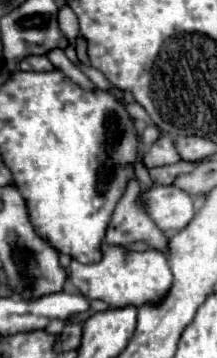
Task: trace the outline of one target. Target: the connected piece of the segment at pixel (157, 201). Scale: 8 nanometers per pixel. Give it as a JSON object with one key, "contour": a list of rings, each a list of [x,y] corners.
{"contour":[[[153,184],[143,190],[143,198],[139,198],[139,202],[143,202],[143,210],[151,214],[151,220],[163,232],[177,232],[195,216],[191,196],[177,186]]]}

